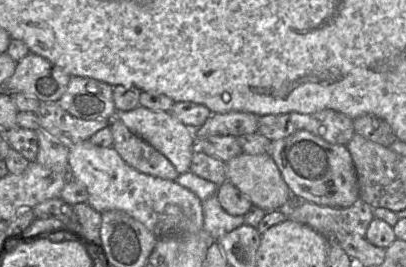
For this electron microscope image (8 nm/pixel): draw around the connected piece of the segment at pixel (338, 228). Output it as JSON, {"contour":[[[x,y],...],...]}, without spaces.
{"contour":[[[292,194],[278,210],[286,219],[305,224],[331,241],[348,234],[365,237],[367,228],[374,218],[370,205],[359,199],[346,208],[321,206],[305,199],[298,199]]]}

